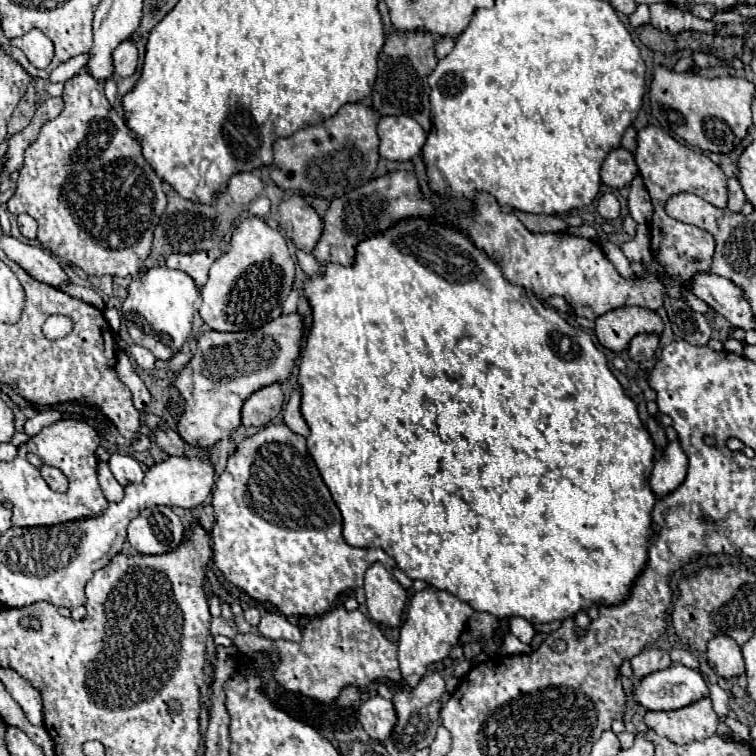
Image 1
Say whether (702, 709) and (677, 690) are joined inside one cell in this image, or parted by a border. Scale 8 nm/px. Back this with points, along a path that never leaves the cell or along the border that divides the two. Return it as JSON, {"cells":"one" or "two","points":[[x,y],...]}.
{"cells":"two","points":[[648,711],[678,710],[709,695]]}

